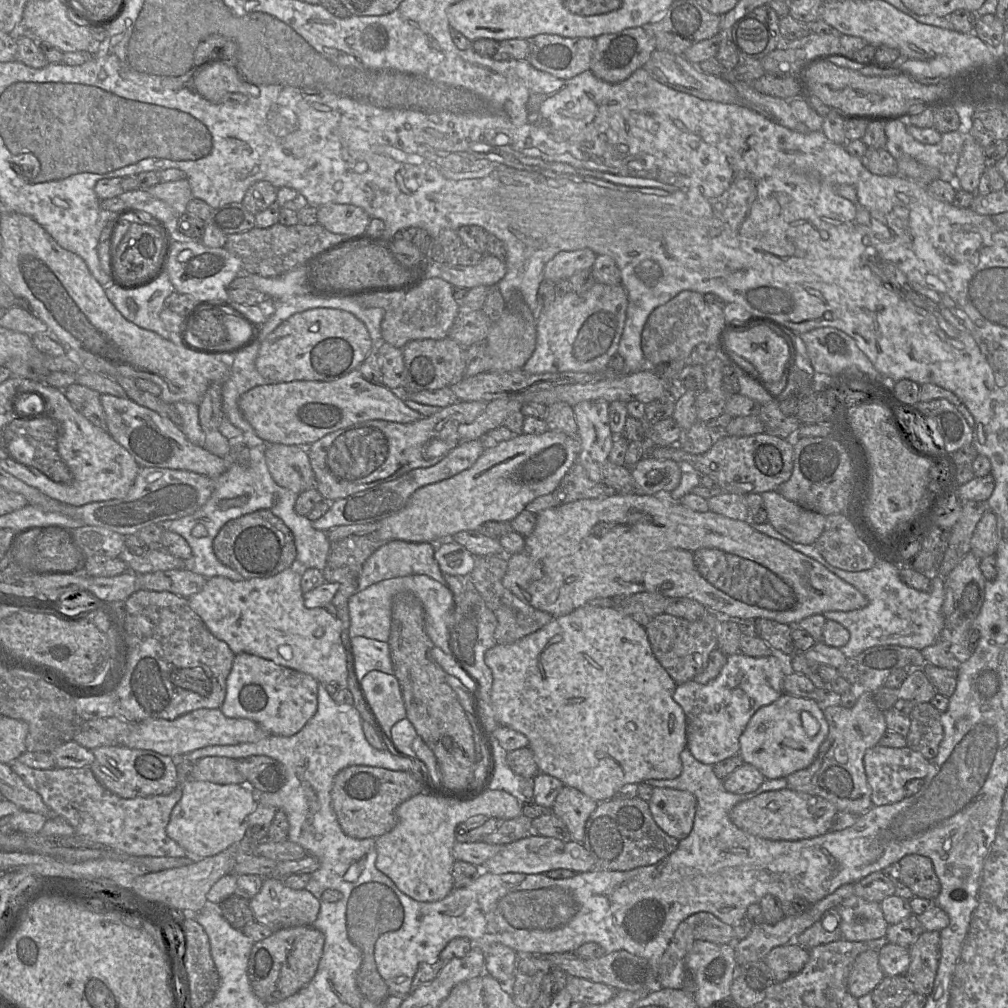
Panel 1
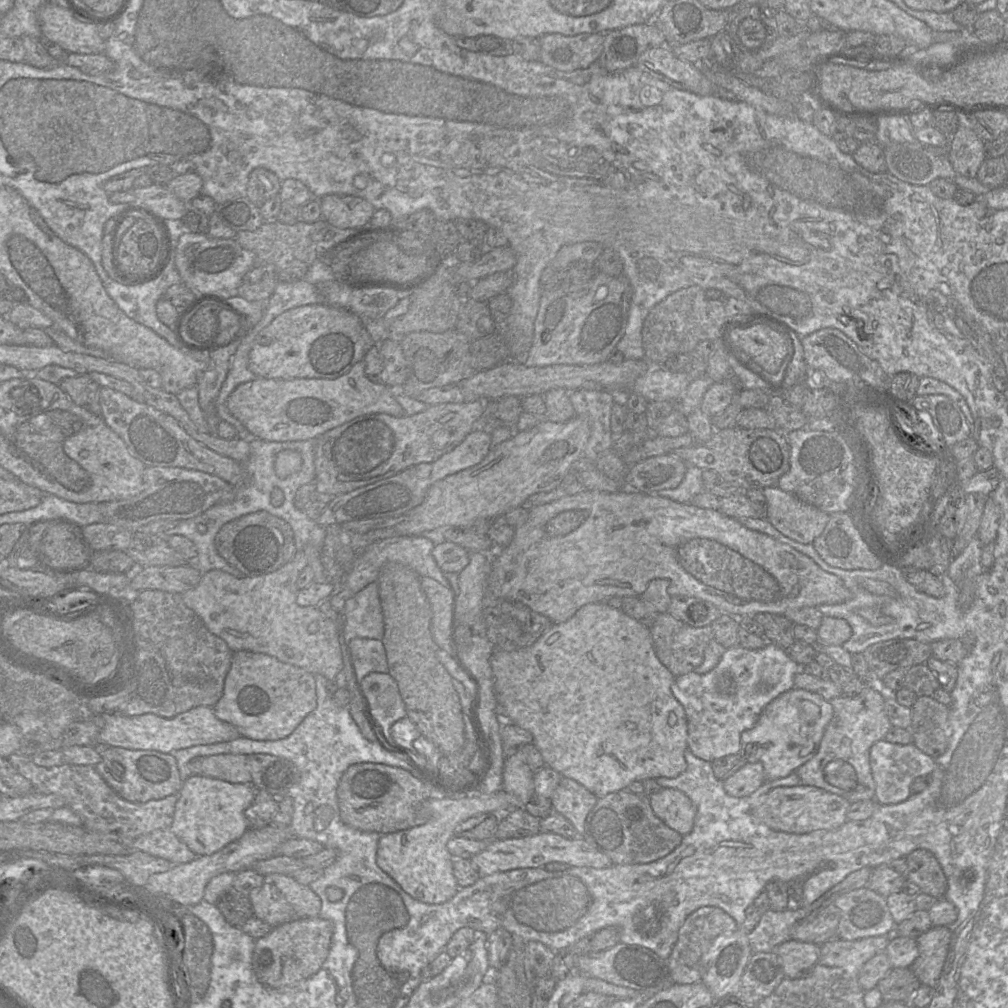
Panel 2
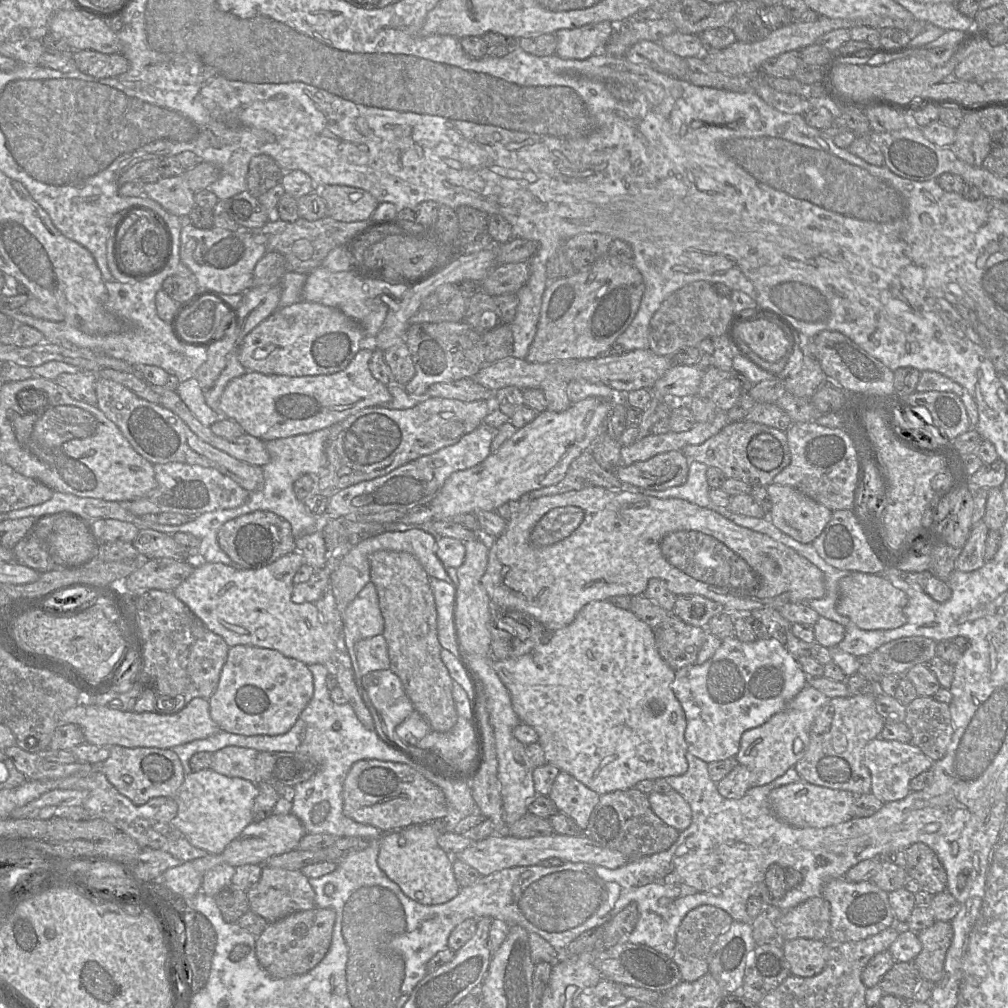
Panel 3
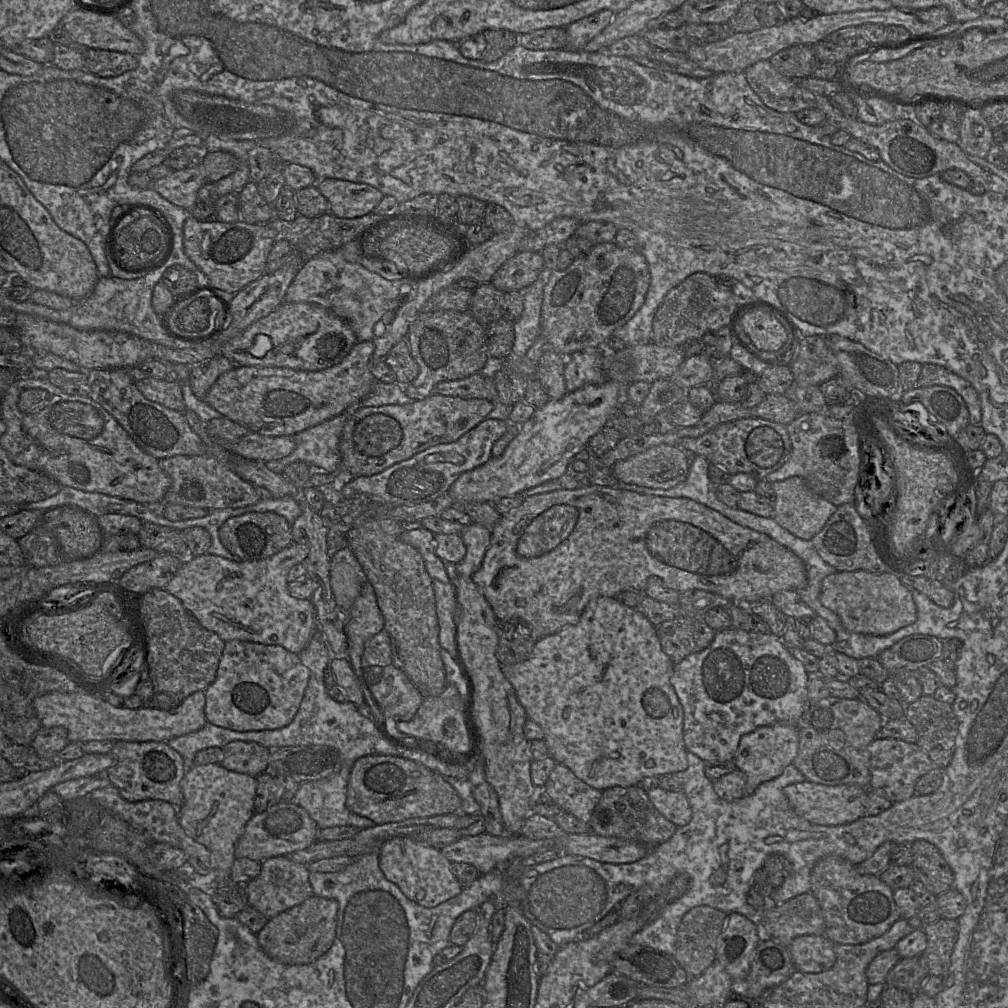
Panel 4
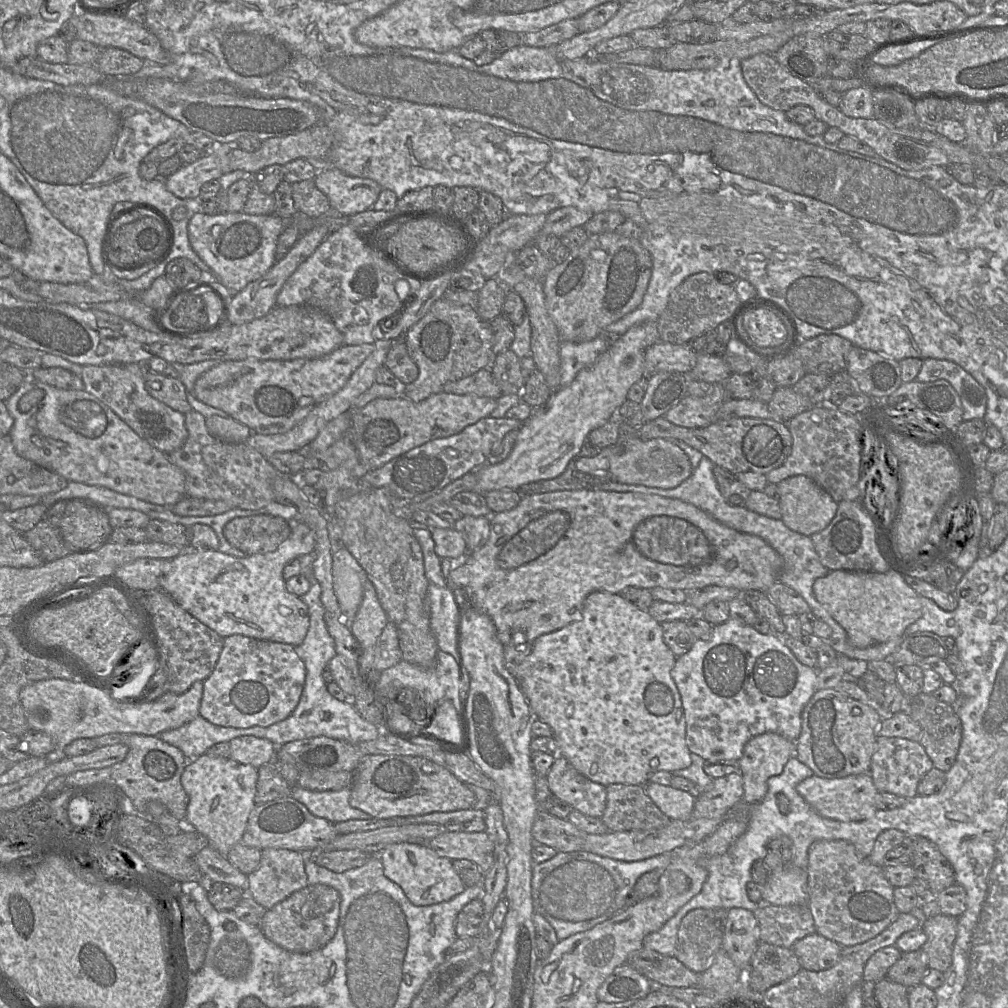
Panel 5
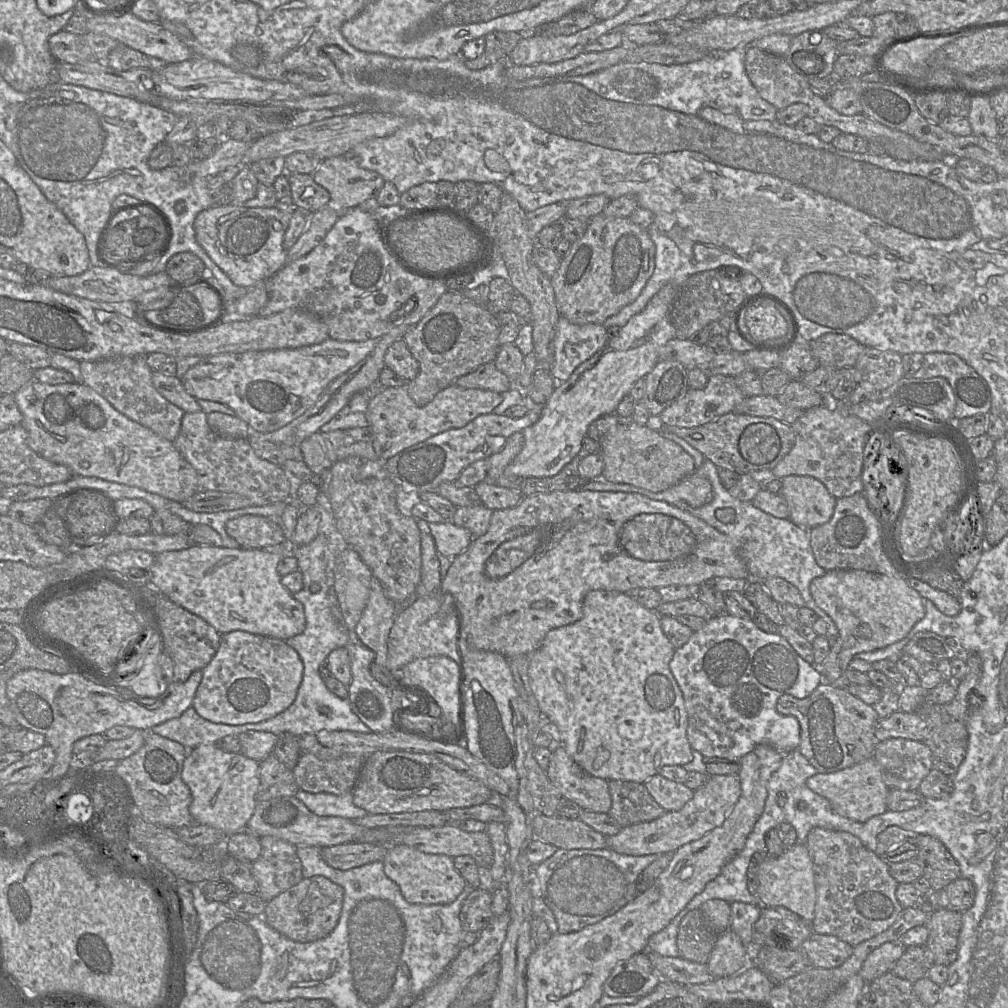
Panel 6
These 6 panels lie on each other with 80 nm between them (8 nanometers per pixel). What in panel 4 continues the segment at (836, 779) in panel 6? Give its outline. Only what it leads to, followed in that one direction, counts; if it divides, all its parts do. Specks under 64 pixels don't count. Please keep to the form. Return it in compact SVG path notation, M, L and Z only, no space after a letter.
M804 780L786 786L783 793L794 812L805 820L818 825L831 826L853 822L865 816L866 788L844 784L829 786Z

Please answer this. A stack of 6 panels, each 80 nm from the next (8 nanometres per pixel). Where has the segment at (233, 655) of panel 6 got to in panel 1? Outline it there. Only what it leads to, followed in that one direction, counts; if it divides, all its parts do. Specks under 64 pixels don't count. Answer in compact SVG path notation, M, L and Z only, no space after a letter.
M250 653L235 655L227 678L222 713L229 718L248 718L270 735L292 736L314 716L318 708L319 682L311 675L276 664Z

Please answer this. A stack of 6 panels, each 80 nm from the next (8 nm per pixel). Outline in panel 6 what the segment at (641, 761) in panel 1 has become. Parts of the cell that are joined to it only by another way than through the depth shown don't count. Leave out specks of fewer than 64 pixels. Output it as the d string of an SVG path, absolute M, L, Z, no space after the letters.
M593 590L586 594L582 603L583 616L577 622L553 629L547 633L541 646L529 660L529 676L532 691L544 718L551 720L562 735L562 745L571 758L592 776L611 780L625 780L644 784L667 765L683 766L692 761L692 748L687 739L688 714L683 693L670 671L670 661L676 648L665 636L661 628L661 615L649 610L626 593Z

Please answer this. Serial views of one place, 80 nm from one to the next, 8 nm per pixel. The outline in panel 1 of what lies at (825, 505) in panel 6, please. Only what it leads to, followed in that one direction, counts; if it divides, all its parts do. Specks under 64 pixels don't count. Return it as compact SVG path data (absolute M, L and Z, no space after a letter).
M777 491L761 493L767 521L780 534L800 544L813 544L822 534L826 516L807 510L786 499Z

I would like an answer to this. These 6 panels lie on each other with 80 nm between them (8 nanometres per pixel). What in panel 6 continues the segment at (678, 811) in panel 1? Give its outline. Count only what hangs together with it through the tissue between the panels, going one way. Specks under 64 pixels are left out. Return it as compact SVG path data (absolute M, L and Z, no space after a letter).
M656 774L644 783L652 798L668 812L680 810L694 795L683 783Z

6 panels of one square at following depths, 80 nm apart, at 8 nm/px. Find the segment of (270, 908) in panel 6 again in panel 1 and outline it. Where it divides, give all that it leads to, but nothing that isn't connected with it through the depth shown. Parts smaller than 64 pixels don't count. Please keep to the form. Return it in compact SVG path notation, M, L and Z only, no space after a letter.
M313 925L285 928L255 942L247 974L254 994L265 1003L280 1002L303 989L314 977L325 943L324 934Z

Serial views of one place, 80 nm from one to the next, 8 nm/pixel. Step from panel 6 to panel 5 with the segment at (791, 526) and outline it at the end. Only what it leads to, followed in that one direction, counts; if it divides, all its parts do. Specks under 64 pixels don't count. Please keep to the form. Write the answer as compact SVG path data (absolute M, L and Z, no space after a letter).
M703 455L698 466L693 469L688 479L680 485L671 489L652 488L642 485L622 484L609 481L597 485L591 490L594 491L612 491L612 492L634 492L642 494L654 494L661 497L679 499L691 503L696 507L712 515L719 522L733 528L739 532L756 535L766 541L783 558L784 567L779 576L779 581L793 588L809 605L812 613L817 618L830 615L823 606L816 600L813 593L813 583L819 578L830 572L819 560L818 554L812 542L812 538L800 534L788 528L781 519L773 519L765 515L749 510L745 506L732 506L728 504L713 474L714 464Z

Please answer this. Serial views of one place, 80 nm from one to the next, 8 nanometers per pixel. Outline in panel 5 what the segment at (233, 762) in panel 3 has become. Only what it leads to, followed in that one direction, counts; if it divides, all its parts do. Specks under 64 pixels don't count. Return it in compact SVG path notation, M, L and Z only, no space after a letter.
M253 735L238 736L231 741L230 757L242 764L249 764L257 769L270 763L275 758L276 746L265 738Z

